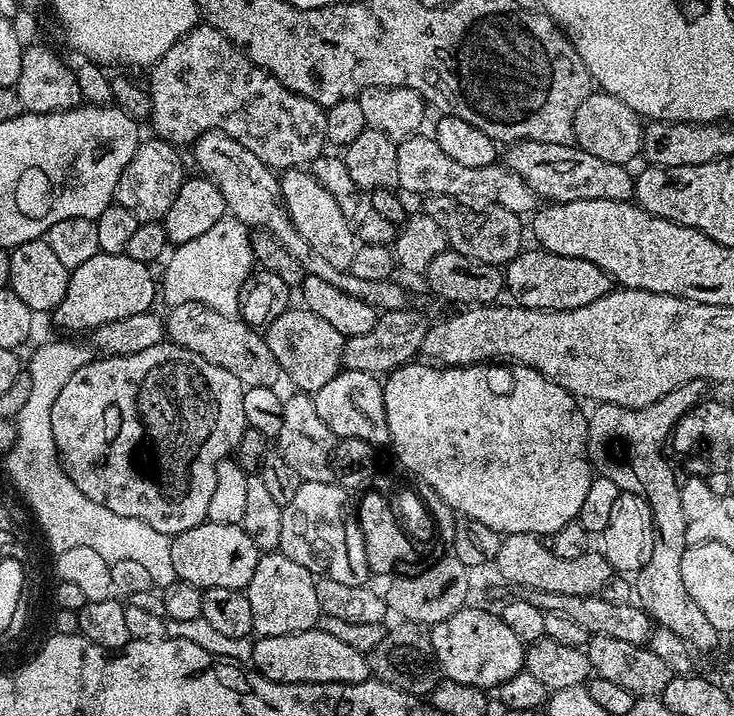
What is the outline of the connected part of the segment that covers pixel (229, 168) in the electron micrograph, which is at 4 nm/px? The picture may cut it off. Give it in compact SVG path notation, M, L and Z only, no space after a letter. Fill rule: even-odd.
M210 130L201 134L190 149L194 157L198 158L200 172L207 176L210 182L214 182L218 190L222 190L225 209L249 229L274 234L274 238L278 238L278 242L282 242L282 246L286 246L286 250L290 250L290 254L298 258L307 275L325 279L331 285L338 286L338 290L354 294L354 298L360 298L362 302L374 306L380 312L393 312L405 307L404 288L396 284L395 279L362 282L362 278L354 278L352 272L343 272L330 266L330 262L326 262L326 258L322 258L322 254L318 254L318 250L314 250L314 246L310 246L310 242L306 242L306 238L298 234L280 193L280 176L273 169L267 168L255 154L250 154L250 150L242 146L242 142L230 138L230 134L222 134L222 130Z

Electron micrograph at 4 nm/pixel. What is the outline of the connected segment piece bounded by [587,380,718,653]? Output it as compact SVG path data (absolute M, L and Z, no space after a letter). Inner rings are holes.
M695 380L670 390L670 394L658 398L658 402L645 408L623 408L617 404L597 403L593 407L596 409L587 413L588 458L593 469L599 475L610 478L610 482L630 486L630 491L646 498L646 502L650 506L650 514L654 514L654 526L656 527L654 550L650 554L650 562L646 562L646 566L642 566L640 571L635 573L637 596L635 599L659 627L678 634L678 638L686 641L689 649L695 650L697 653L699 653L698 651L710 651L716 644L718 633L714 626L710 626L706 614L702 614L698 602L694 602L694 598L690 598L690 590L686 590L686 582L682 582L682 554L686 547L686 514L682 510L680 484L678 479L676 480L675 474L672 473L667 458L664 457L664 448L666 452L666 445L669 443L677 420L682 419L695 404L701 403L709 395L708 388L710 388L709 381Z

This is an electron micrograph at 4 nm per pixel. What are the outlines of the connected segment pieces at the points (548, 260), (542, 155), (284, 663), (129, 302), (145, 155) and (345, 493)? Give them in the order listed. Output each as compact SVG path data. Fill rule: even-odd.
M543 250L528 251L520 251L503 269L504 287L507 295L512 295L513 305L543 312L578 310L578 306L590 306L590 302L613 291L612 277L594 266L594 262L586 262L586 258L566 258Z
M518 140L511 145L508 152L506 166L541 201L551 202L553 204L565 204L566 202L582 202L583 200L626 200L631 201L636 194L636 181L633 173L628 173L629 169L623 164L614 162L605 162L602 158L597 158L595 154L586 154L586 150L577 148L575 143L551 144L550 142L534 142L533 140Z
M319 630L261 636L253 643L250 664L261 676L279 684L357 684L370 676L365 653Z
M99 252L94 258L71 269L66 295L58 302L54 319L60 328L73 328L80 332L97 328L106 322L118 322L118 318L130 318L130 314L142 314L158 300L158 280L152 277L153 269L126 254Z
M145 139L138 146L134 158L130 158L130 162L126 162L126 170L122 170L122 178L118 178L118 186L114 197L115 203L121 204L126 210L130 210L130 214L134 214L134 218L141 222L146 220L163 221L166 210L170 210L170 202L174 202L174 198L178 198L178 190L186 179L179 151L167 140L151 139Z
M305 480L298 486L298 494L282 507L282 542L279 551L286 558L306 566L319 578L334 578L345 586L367 585L370 580L366 562L366 546L362 542L359 519L354 518L354 496L349 489L327 480Z

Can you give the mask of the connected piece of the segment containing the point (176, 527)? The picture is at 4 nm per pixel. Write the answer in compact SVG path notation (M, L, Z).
M171 342L150 346L150 350L138 350L138 354L104 356L94 359L86 366L82 366L82 370L77 370L66 381L66 386L62 386L62 391L54 402L50 426L54 429L56 455L60 457L60 463L70 478L70 482L74 482L74 486L78 486L78 490L82 490L82 494L86 494L86 498L106 506L106 510L114 510L114 514L122 514L126 518L138 518L142 522L146 522L146 526L154 526L154 530L158 530L170 538L177 536L208 520L208 507L210 498L214 496L218 462L229 459L235 453L246 427L242 414L244 390L245 387L238 382L238 378L234 378L234 374L222 370L222 366L214 366L210 362L206 362L206 358Z

